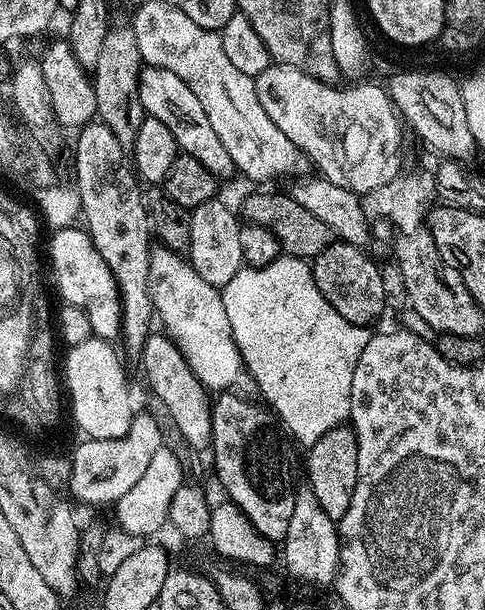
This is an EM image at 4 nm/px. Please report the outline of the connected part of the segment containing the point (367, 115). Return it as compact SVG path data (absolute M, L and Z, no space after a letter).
M272 63L253 80L257 99L269 119L331 183L362 195L400 176L403 129L382 84L358 82L339 89L281 63Z

